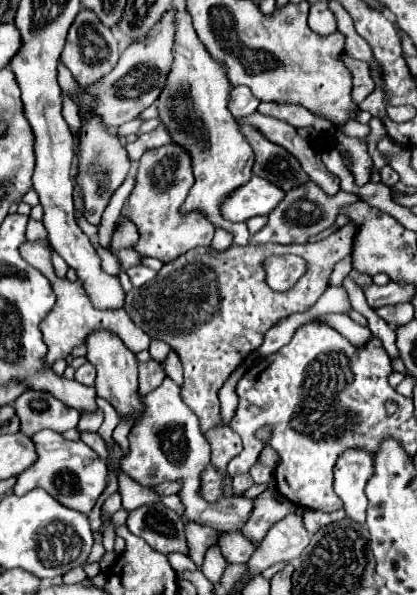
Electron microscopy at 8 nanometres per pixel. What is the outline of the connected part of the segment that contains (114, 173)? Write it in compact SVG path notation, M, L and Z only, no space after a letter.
M97 120L83 122L79 146L77 146L77 160L81 160L81 176L77 176L77 180L81 180L81 188L85 188L85 218L97 226L101 222L101 214L105 206L109 204L111 194L125 180L131 162L119 138L115 134L109 134L105 128L101 128Z

